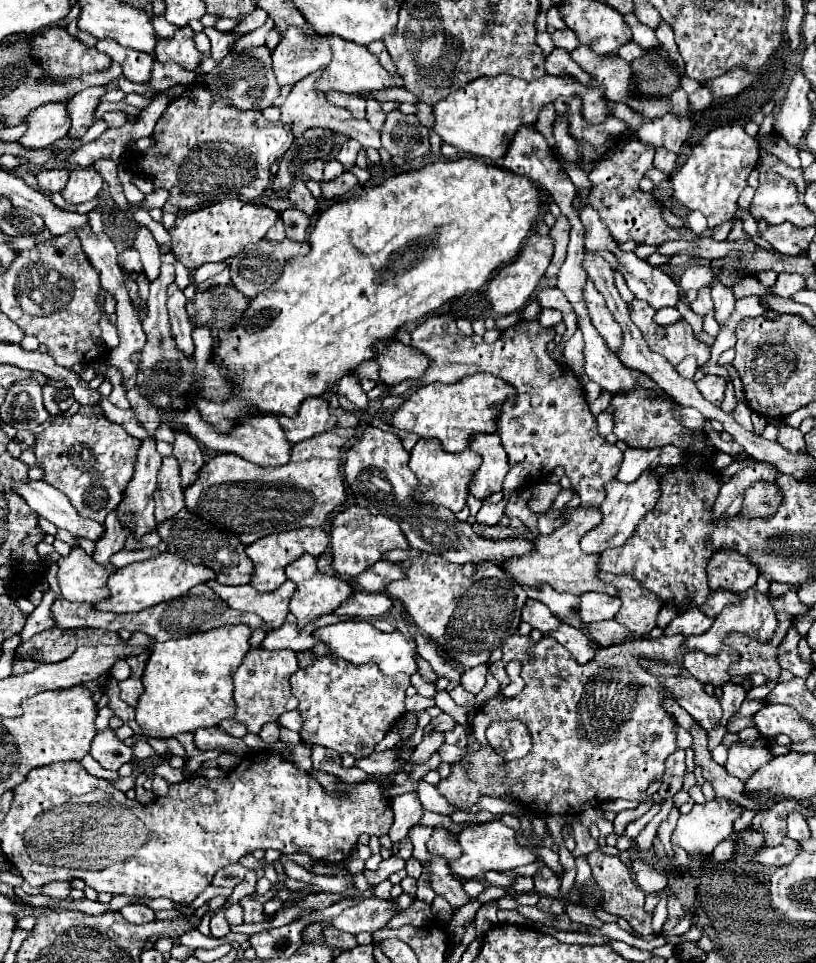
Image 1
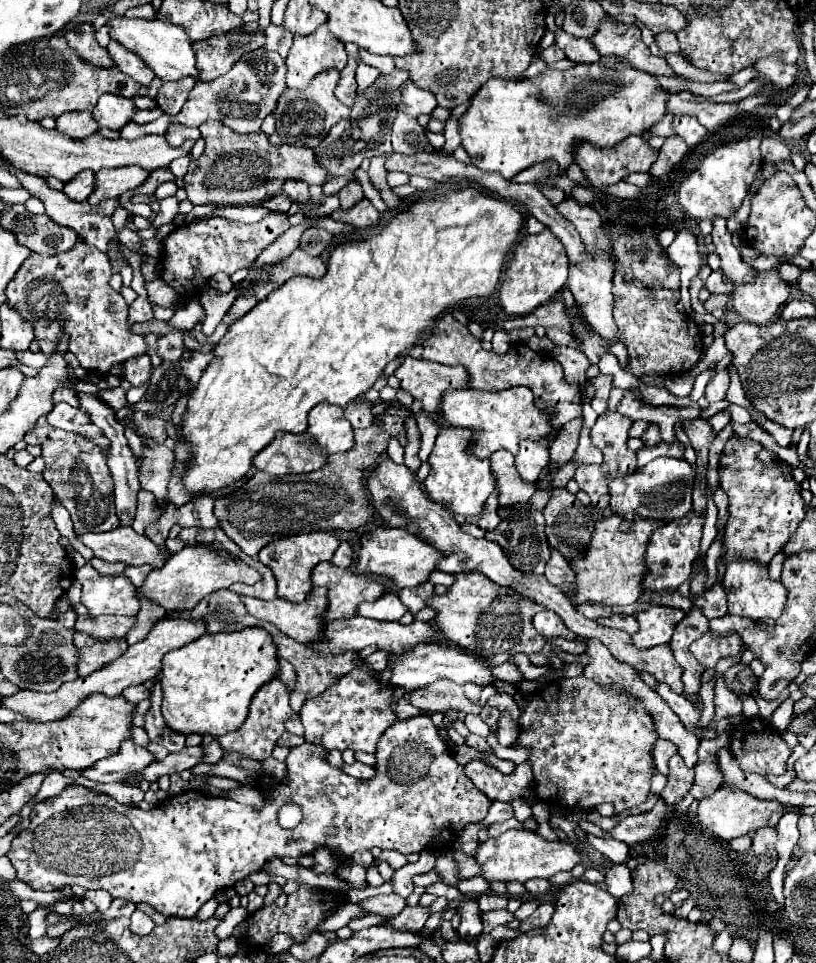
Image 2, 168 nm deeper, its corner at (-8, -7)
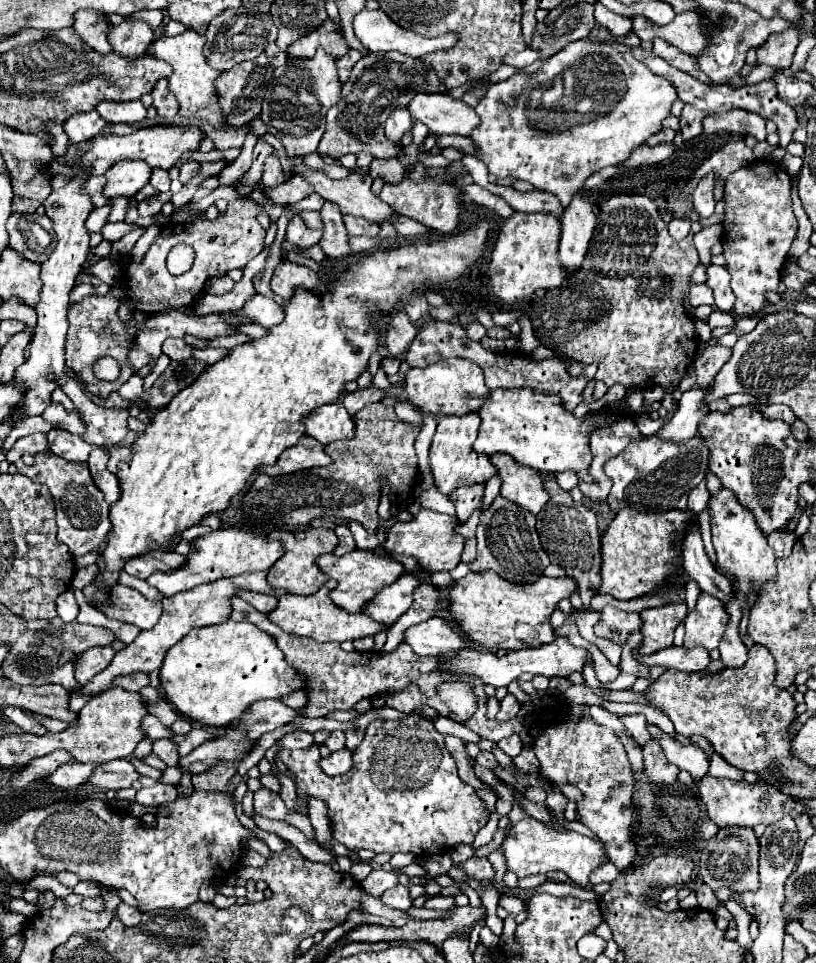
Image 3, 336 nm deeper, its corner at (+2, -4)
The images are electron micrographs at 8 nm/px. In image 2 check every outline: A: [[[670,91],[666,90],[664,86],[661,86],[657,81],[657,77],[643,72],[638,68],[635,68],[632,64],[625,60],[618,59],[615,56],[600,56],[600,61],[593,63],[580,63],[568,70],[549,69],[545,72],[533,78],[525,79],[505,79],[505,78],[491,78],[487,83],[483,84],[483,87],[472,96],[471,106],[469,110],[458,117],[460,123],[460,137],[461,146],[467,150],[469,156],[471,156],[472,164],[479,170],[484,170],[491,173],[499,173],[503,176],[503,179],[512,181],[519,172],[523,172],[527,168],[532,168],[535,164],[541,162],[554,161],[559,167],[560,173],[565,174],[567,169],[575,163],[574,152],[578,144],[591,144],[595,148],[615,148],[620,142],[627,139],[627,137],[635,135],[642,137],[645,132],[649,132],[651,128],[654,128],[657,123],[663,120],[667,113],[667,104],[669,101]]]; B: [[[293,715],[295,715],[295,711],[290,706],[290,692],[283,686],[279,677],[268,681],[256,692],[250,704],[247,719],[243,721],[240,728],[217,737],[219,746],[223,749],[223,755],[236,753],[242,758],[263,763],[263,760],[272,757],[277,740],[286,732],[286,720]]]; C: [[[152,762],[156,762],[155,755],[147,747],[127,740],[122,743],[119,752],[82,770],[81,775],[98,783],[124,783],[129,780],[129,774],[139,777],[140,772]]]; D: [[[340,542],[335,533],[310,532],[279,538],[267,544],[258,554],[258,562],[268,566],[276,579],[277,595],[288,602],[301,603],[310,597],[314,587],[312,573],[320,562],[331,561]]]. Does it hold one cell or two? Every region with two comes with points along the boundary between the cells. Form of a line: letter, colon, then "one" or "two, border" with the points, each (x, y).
A: one
B: one
C: one
D: one

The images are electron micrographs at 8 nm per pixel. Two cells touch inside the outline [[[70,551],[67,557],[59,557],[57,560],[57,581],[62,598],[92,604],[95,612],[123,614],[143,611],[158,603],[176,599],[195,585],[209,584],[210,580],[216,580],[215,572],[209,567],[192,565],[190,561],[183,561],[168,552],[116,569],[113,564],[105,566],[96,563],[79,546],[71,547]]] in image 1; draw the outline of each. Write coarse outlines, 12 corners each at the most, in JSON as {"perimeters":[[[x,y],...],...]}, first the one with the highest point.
{"perimeters":[[[79,546],[57,560],[62,598],[95,604],[108,596],[113,564]],[[165,552],[117,568],[95,612],[139,612],[216,575]]]}

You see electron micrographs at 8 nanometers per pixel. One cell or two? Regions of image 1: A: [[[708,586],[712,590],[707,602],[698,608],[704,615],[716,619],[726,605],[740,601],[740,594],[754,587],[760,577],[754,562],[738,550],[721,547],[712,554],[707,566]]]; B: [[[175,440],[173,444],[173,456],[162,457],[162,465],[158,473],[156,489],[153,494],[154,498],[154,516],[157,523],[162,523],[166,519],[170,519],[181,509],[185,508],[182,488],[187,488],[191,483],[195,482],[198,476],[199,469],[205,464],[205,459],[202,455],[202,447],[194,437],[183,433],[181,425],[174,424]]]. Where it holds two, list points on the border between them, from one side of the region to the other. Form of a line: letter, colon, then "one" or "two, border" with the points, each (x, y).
A: two, border (712, 590), (723, 588), (739, 594)
B: two, border (174, 455), (179, 466), (179, 484), (182, 487)

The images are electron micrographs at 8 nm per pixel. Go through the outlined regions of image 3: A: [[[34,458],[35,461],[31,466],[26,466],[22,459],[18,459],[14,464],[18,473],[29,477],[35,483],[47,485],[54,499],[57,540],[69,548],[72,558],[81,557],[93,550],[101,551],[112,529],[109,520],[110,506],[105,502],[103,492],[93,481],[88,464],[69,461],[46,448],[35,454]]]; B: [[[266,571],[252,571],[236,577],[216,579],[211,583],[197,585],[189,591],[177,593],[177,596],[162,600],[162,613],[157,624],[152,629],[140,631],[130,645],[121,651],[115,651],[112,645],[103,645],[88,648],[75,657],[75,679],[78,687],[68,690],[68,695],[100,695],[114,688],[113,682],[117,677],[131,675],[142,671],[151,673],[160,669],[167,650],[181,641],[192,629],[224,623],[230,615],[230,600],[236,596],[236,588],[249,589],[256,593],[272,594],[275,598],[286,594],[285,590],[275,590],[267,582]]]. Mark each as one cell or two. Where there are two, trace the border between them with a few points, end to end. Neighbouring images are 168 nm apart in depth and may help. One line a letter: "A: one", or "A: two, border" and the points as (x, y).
A: one
B: two, border (116, 652), (105, 668), (100, 670), (85, 684), (78, 686)

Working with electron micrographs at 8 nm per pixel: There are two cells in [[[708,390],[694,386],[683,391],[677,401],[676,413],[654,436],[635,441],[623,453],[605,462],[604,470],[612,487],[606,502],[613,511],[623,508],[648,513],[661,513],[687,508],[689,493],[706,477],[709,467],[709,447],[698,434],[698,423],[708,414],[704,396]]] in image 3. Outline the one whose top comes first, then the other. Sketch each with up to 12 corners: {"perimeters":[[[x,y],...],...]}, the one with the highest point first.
{"perimeters":[[[708,390],[683,391],[676,413],[654,435],[660,441],[684,442],[698,435],[708,414]],[[641,436],[605,462],[606,502],[684,512],[709,447]]]}

